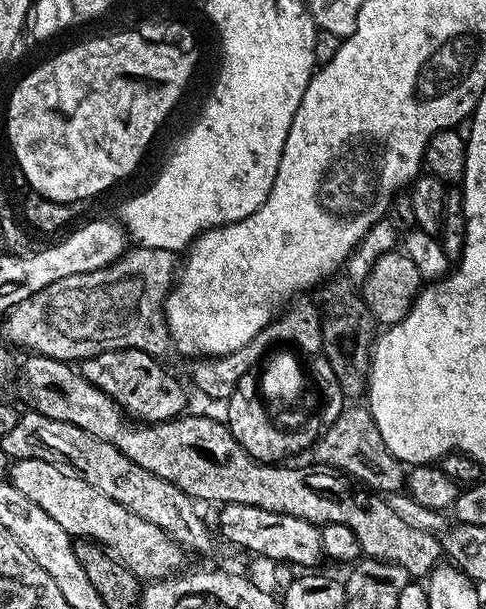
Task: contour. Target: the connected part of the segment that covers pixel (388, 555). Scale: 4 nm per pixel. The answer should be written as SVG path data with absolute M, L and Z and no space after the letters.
M28 355L24 361L24 366L19 366L18 381L24 384L24 393L28 396L28 401L35 412L46 415L50 419L58 419L62 423L70 423L74 427L82 427L82 431L86 431L90 435L94 435L94 439L102 439L106 443L110 443L114 447L118 447L118 451L122 451L122 455L126 455L126 459L130 459L134 463L138 463L138 467L142 467L146 471L150 471L154 475L158 475L162 479L166 479L170 483L174 483L181 489L188 497L195 499L197 502L203 501L220 501L219 503L242 503L250 507L262 507L262 511L274 511L275 513L285 513L286 515L294 515L298 519L306 519L312 525L317 527L322 525L329 525L330 523L342 523L346 527L350 527L354 535L357 536L358 543L360 544L361 554L365 558L372 558L375 561L385 561L398 568L404 568L408 572L409 578L424 579L427 578L429 573L437 567L438 562L442 557L442 541L435 532L427 529L419 529L418 527L410 527L407 516L395 513L390 506L387 505L383 496L377 495L375 492L369 491L364 487L357 487L354 484L353 478L331 468L331 467L311 467L312 469L287 469L289 466L284 463L277 463L275 465L264 465L261 461L255 461L250 455L246 455L246 451L242 451L242 447L234 439L234 435L228 429L227 424L223 420L215 421L212 417L188 417L189 415L181 415L174 421L160 421L157 425L150 425L147 423L133 423L126 416L123 409L116 405L110 395L106 395L98 387L94 387L94 383L89 381L81 375L69 362L59 361L53 357L41 357L39 355Z

